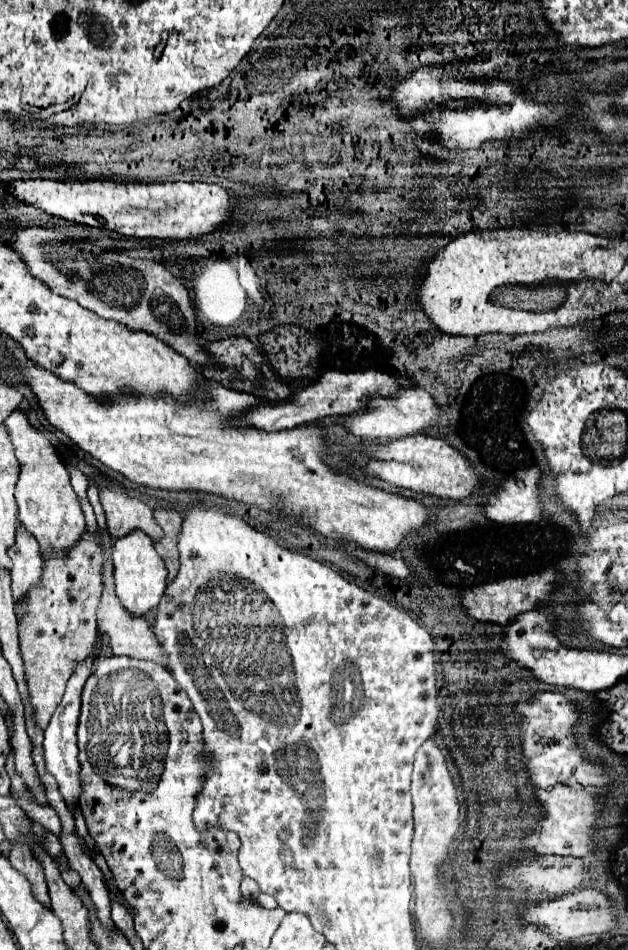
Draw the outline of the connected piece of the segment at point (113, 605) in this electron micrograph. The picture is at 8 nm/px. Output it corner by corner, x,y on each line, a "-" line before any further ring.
97,528
95,536
99,536
97,544
101,546
103,556
105,556
105,562
103,562
103,594
101,594
101,604
97,606
97,628
99,628
99,632
109,638
109,644
111,644
111,650
113,650
115,656
127,654
131,658
151,660
151,662
157,662
157,664
169,668
163,650
161,650
161,646
157,644
155,636
151,632
147,618
129,616
129,612
125,612
121,600
117,600
117,594
115,594
115,588
113,588
113,564
111,564
111,550
113,550
113,544
115,544
115,536
105,528

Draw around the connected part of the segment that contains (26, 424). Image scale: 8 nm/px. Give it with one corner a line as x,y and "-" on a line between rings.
15,410
5,420
5,426
9,428
15,446
15,456
21,464
21,474
15,488
19,522
39,540
41,552
45,552
47,546
53,546
57,550
73,546
85,532
85,516
81,506
77,506
65,462
61,460
55,446
43,436
43,432
29,422
27,412

